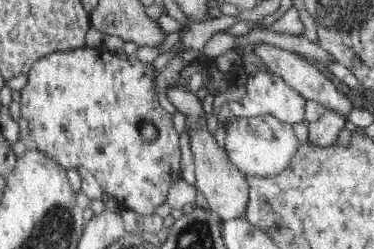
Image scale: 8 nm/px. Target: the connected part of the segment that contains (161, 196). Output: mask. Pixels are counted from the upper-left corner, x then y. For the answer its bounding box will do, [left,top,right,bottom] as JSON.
[21,46,182,216]

